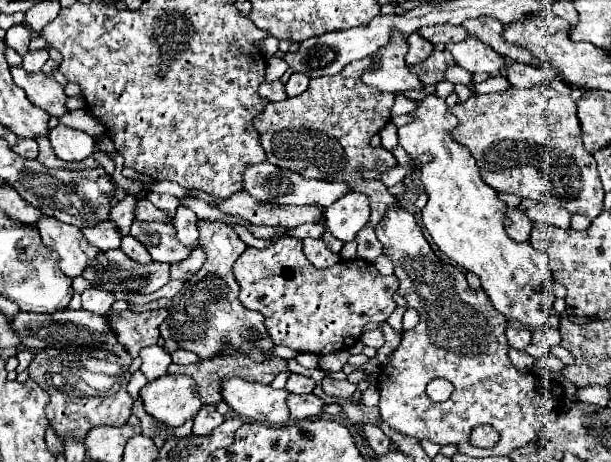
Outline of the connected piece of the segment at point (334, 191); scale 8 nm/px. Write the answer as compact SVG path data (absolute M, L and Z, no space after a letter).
M269 162L257 164L257 166L247 166L245 170L245 180L243 180L245 192L249 192L253 198L261 202L273 202L273 204L291 204L291 206L319 206L327 208L347 192L351 192L351 186L345 182L327 182L327 180L307 180L297 172L273 166Z

